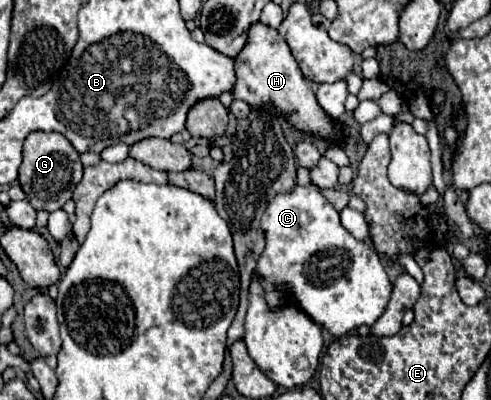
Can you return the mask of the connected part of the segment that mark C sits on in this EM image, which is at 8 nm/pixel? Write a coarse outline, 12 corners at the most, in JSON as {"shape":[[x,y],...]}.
{"shape":[[315,184],[263,212],[257,274],[335,338],[383,314],[375,248]]}

